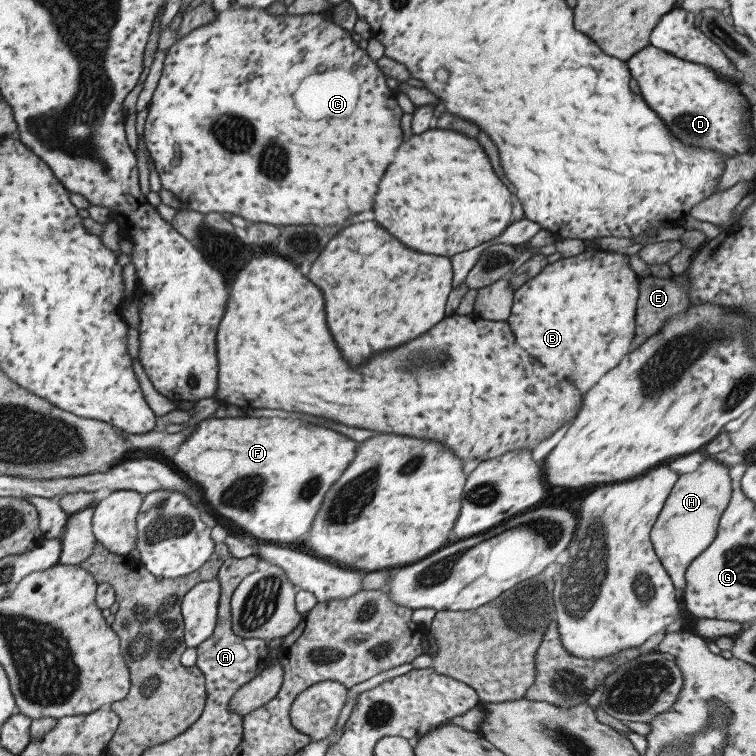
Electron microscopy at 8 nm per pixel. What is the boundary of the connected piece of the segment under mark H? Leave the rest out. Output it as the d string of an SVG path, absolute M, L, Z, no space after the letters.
M708 457L696 470L681 474L649 532L655 554L676 588L685 589L685 572L692 560L705 552L717 535L719 520L732 498L729 466Z

